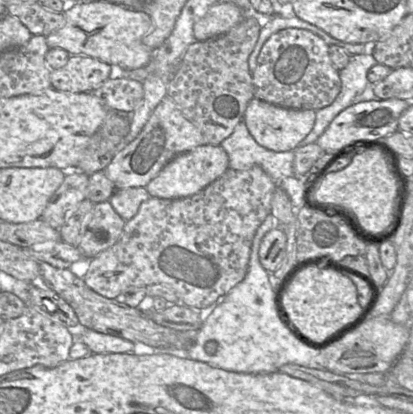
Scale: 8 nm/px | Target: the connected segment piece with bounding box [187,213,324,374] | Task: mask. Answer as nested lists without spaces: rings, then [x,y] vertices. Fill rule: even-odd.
[[[271,213],[258,227],[246,277],[226,294],[225,301],[206,318],[195,333],[195,341],[187,348],[190,359],[223,370],[248,374],[273,373],[288,363],[324,369],[324,354],[296,339],[281,323],[275,311],[275,289],[270,281],[270,273],[260,262],[259,247],[265,234],[277,227],[280,225]]]

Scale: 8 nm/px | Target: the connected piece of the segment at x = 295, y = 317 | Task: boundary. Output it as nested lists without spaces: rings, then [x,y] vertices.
[[[316,266],[302,270],[294,278],[283,296],[283,305],[294,325],[315,342],[336,334],[361,314],[357,288],[350,276]]]

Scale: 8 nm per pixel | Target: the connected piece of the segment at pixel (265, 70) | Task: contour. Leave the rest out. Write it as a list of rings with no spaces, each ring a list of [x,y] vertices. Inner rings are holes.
[[[289,28],[272,34],[264,43],[252,73],[253,97],[261,101],[294,110],[319,110],[334,102],[341,91],[339,71],[329,56],[329,45],[316,34]]]

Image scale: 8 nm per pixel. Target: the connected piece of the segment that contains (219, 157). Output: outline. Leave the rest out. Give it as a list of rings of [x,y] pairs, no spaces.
[[[201,145],[177,155],[145,187],[150,197],[178,199],[193,196],[220,178],[229,169],[229,158],[221,145]]]

